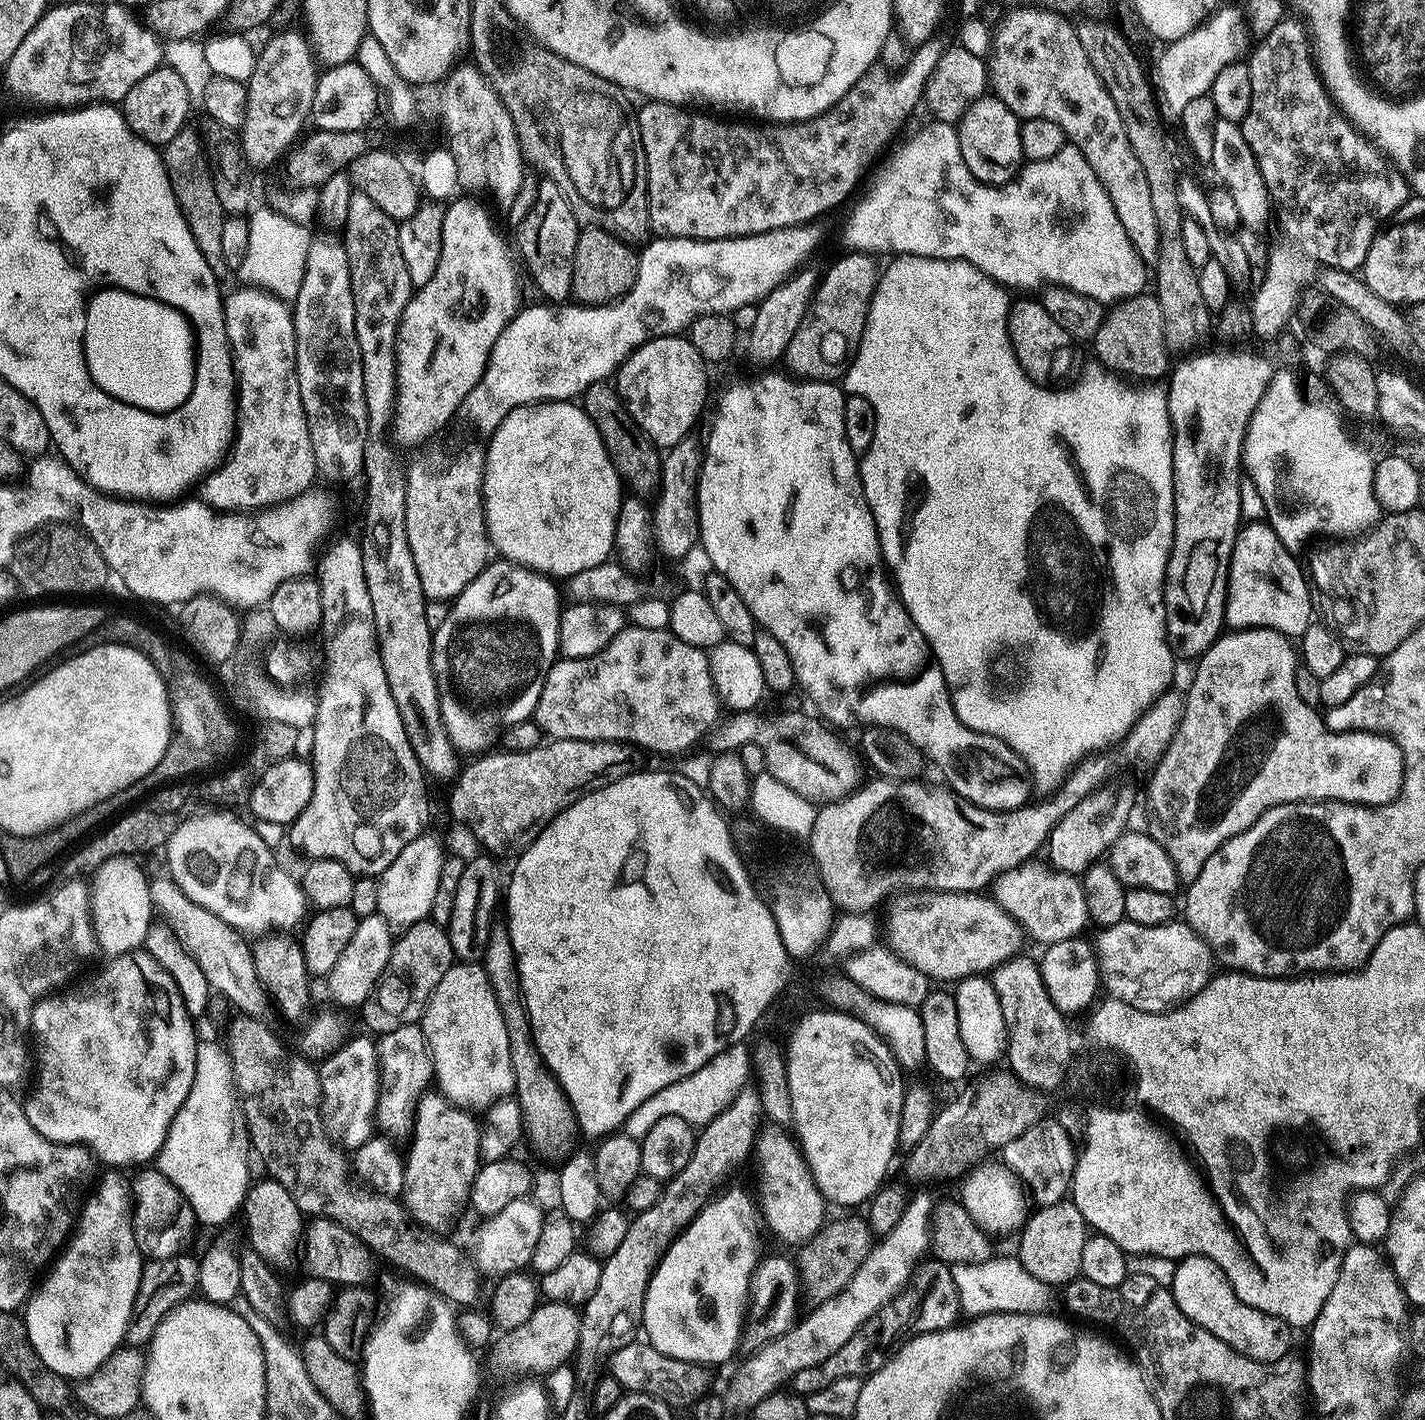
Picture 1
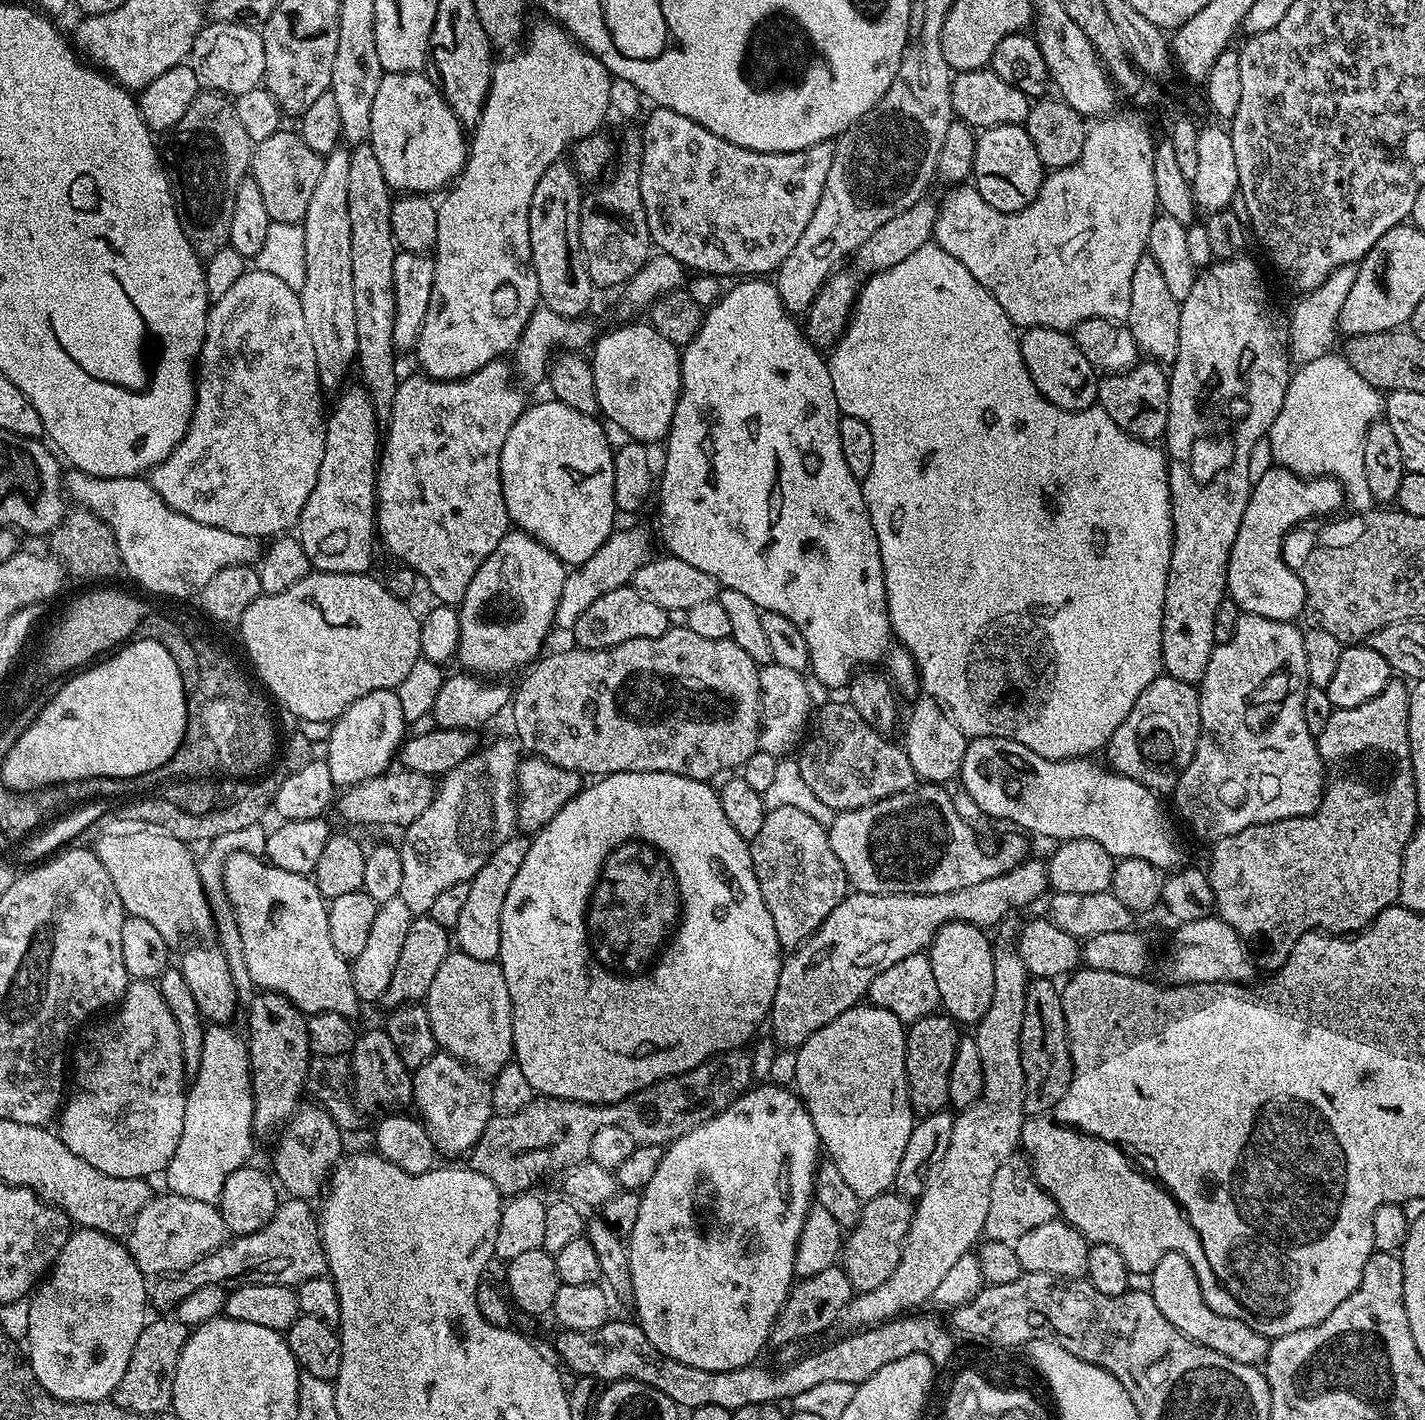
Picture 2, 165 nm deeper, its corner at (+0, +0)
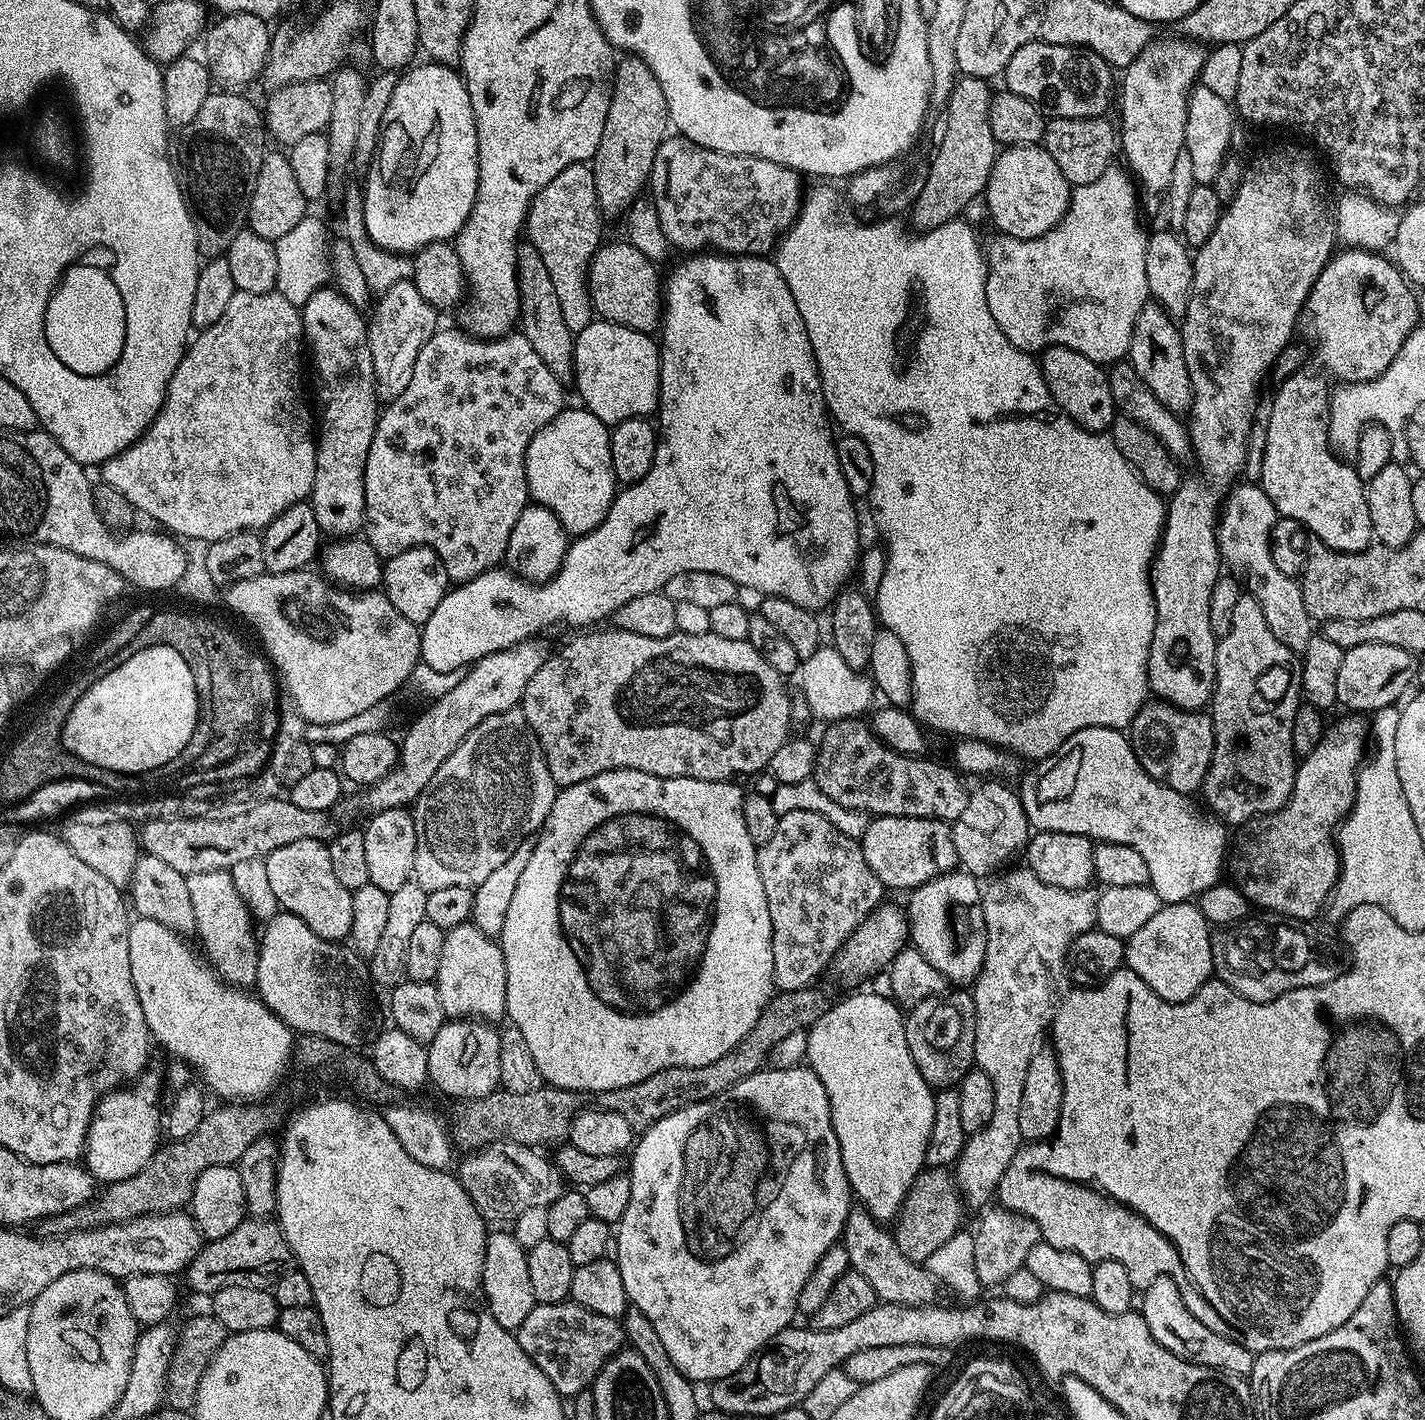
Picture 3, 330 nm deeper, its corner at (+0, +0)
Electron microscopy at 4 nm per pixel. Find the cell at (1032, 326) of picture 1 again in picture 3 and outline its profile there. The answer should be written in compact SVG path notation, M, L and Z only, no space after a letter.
M1066 347L1046 348L1039 353L1040 373L1052 395L1052 401L1063 415L1071 418L1077 426L1087 432L1107 433L1118 413L1116 403L1110 394L1108 373L1101 365L1095 364L1078 350Z

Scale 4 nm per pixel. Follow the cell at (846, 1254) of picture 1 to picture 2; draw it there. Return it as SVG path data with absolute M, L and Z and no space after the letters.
M895 1190L863 1201L858 1222L842 1240L842 1267L857 1293L869 1292L882 1286L882 1282L894 1274L904 1249L904 1241L908 1239L913 1215L913 1201Z

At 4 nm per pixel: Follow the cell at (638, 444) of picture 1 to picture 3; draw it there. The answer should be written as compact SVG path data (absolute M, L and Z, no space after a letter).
M524 242L516 253L516 277L520 283L520 319L519 331L538 350L538 358L546 362L550 374L562 382L573 379L574 369L574 334L570 326L562 318L562 305L558 302L558 294L554 290L554 282L550 282L550 274L546 270L546 262L542 262L542 254L534 250L534 246Z

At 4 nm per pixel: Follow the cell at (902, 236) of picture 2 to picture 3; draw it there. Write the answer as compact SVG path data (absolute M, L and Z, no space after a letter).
M961 75L959 79L957 79L956 84L952 88L952 93L950 94L950 98L948 99L946 105L946 111L943 113L944 116L944 133L940 136L940 145L936 148L936 157L932 160L932 165L929 168L926 168L926 175L924 177L924 185L922 186L922 190L918 194L918 198L912 203L912 207L910 209L910 215L912 215L912 224L916 227L915 231L917 233L921 232L929 232L930 230L934 230L938 226L942 226L946 222L950 222L951 220L957 219L961 215L960 212L964 207L967 206L968 203L971 202L972 199L979 197L985 186L988 184L988 179L990 178L990 170L994 166L994 162L996 161L998 155L998 145L996 139L994 138L994 134L990 134L990 104L992 102L992 97L994 95L993 89L988 89L990 86L988 80L983 80L982 78L978 78L977 76L965 76Z

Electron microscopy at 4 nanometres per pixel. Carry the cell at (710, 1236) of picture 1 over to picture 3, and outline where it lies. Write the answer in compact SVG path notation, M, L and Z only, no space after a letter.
M807 1066L791 1068L790 1070L769 1067L767 1070L755 1072L750 1078L746 1078L742 1082L730 1086L730 1090L726 1090L714 1098L703 1100L697 1104L691 1104L682 1110L678 1110L674 1114L670 1114L666 1118L662 1118L658 1122L654 1122L654 1126L650 1126L643 1132L639 1139L635 1141L634 1147L630 1152L630 1157L631 1156L630 1206L626 1206L626 1214L622 1214L622 1218L618 1222L618 1227L614 1232L614 1259L616 1265L620 1267L622 1286L626 1286L629 1305L638 1310L642 1310L642 1314L646 1314L646 1318L650 1318L650 1323L654 1325L654 1331L658 1333L658 1338L662 1338L662 1346L666 1346L666 1354L670 1354L670 1362L674 1362L674 1366L687 1380L693 1382L701 1382L700 1380L711 1382L726 1378L738 1370L742 1370L742 1366L746 1366L746 1362L749 1358L751 1358L762 1346L766 1346L766 1342L770 1342L770 1338L774 1338L774 1334L778 1334L783 1328L789 1327L789 1325L795 1321L792 1319L797 1319L798 1313L796 1311L796 1303L798 1302L798 1294L802 1294L802 1286L806 1286L806 1278L810 1278L814 1266L818 1266L818 1258L822 1258L822 1254L826 1254L826 1250L830 1250L833 1244L837 1243L837 1241L843 1237L844 1223L848 1218L848 1211L854 1206L852 1187L848 1185L846 1170L842 1166L842 1154L838 1146L838 1138L832 1129L830 1098L826 1094L826 1086L822 1086L818 1074L814 1074L811 1068Z

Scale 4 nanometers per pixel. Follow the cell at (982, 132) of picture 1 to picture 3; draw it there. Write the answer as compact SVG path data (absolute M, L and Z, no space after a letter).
M1013 144L997 155L982 193L988 212L999 231L1019 240L1036 240L1046 235L1064 217L1073 185L1058 170L1058 162L1040 144Z

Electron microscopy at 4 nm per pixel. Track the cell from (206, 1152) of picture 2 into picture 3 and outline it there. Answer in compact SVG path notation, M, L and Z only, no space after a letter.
M210 870L190 874L187 878L190 902L194 902L195 935L200 936L199 947L203 955L225 984L233 988L251 989L258 978L260 946L257 933L252 933L254 917L238 894L231 871Z

